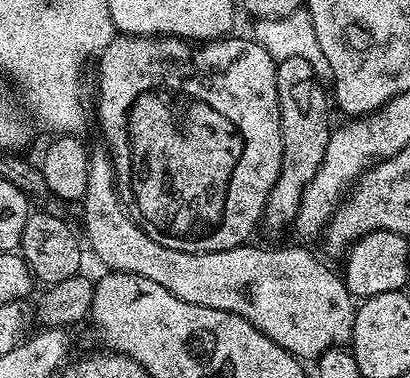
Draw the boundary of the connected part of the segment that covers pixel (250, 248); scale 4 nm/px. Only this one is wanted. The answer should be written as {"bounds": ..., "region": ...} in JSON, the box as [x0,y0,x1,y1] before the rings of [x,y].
{"bounds":[81,148,357,362],"region":[[[92,148],[87,154],[89,175],[81,208],[87,241],[91,244],[96,259],[107,265],[103,267],[116,273],[153,279],[153,283],[161,283],[165,291],[177,295],[177,299],[185,299],[185,303],[241,315],[249,323],[253,323],[253,327],[257,327],[265,336],[273,339],[273,343],[289,350],[294,357],[304,362],[314,362],[324,349],[343,347],[350,342],[357,301],[351,296],[347,284],[336,270],[334,273],[325,262],[318,261],[309,250],[302,249],[299,245],[283,245],[280,249],[258,249],[255,243],[244,243],[232,249],[212,253],[173,251],[173,247],[161,247],[161,243],[149,239],[149,235],[141,231],[139,224],[133,221],[123,208],[123,200],[115,187],[115,168],[111,162],[111,154],[106,148],[98,148]]]}

